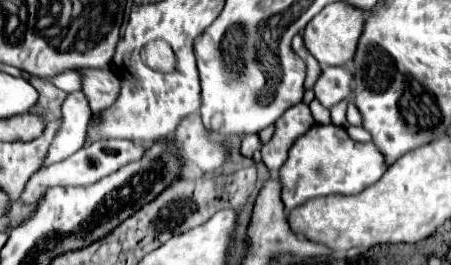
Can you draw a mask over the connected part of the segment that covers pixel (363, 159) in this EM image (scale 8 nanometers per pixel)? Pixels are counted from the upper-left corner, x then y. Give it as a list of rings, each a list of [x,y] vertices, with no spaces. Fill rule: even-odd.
[[[334,123],[314,125],[304,135],[300,135],[288,151],[286,163],[278,171],[278,181],[282,187],[282,201],[286,211],[306,203],[312,197],[322,197],[330,193],[356,195],[366,187],[374,185],[384,175],[384,159],[374,143],[354,141],[344,127]]]

